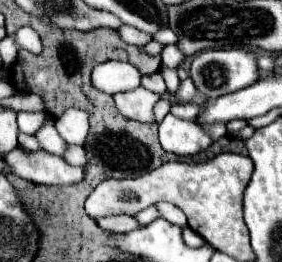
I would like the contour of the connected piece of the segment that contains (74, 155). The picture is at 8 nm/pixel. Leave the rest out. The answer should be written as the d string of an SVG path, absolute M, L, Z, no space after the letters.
M68 145L66 153L64 153L64 159L70 165L80 165L80 167L86 165L86 155L84 155L84 149L80 145Z

